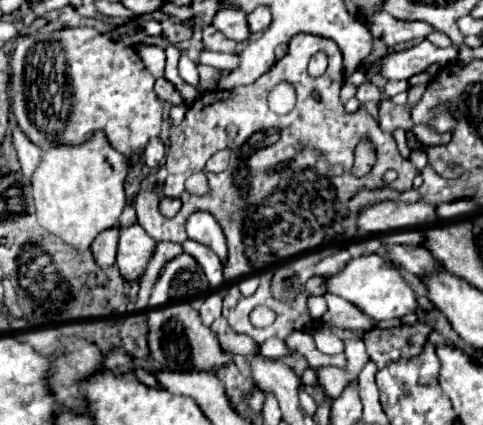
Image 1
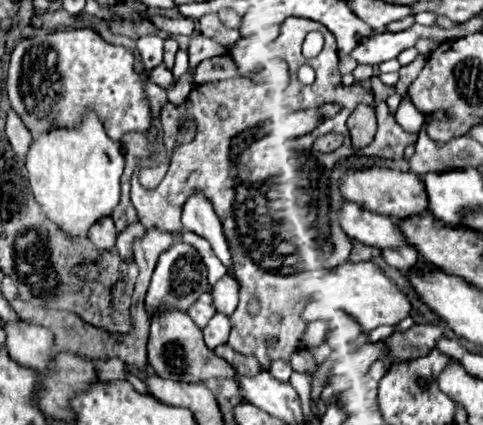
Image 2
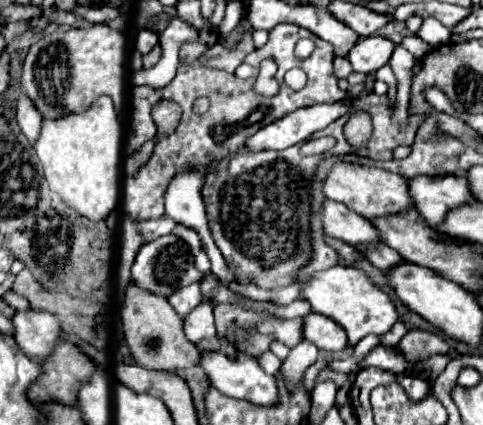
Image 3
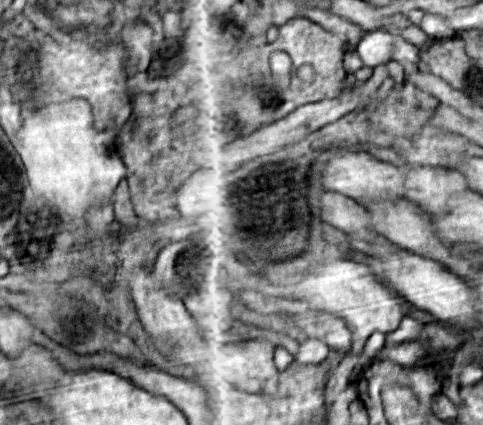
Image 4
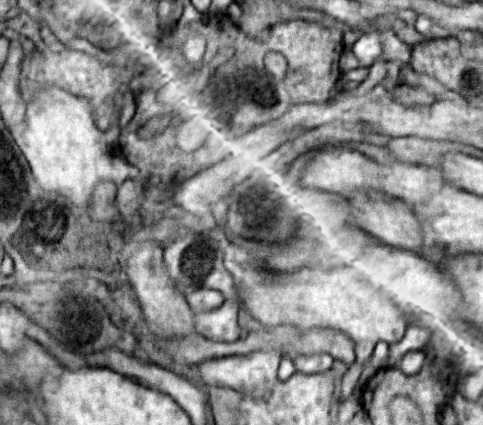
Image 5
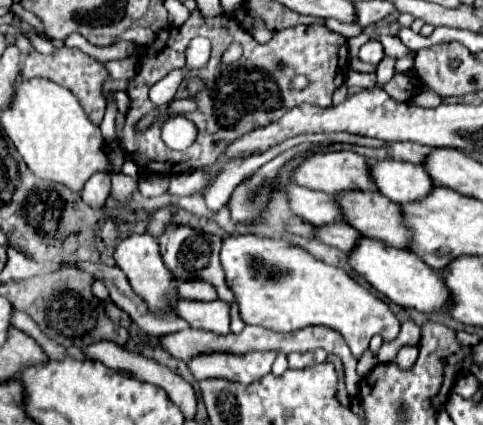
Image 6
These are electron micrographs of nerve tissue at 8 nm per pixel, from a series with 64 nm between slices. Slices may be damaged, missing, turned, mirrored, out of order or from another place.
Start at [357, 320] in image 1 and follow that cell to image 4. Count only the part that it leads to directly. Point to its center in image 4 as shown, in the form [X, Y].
[330, 331]

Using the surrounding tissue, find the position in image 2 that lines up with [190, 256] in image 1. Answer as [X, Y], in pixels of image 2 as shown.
[188, 247]

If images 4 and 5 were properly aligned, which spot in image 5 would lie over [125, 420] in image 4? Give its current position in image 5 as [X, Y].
[130, 420]

